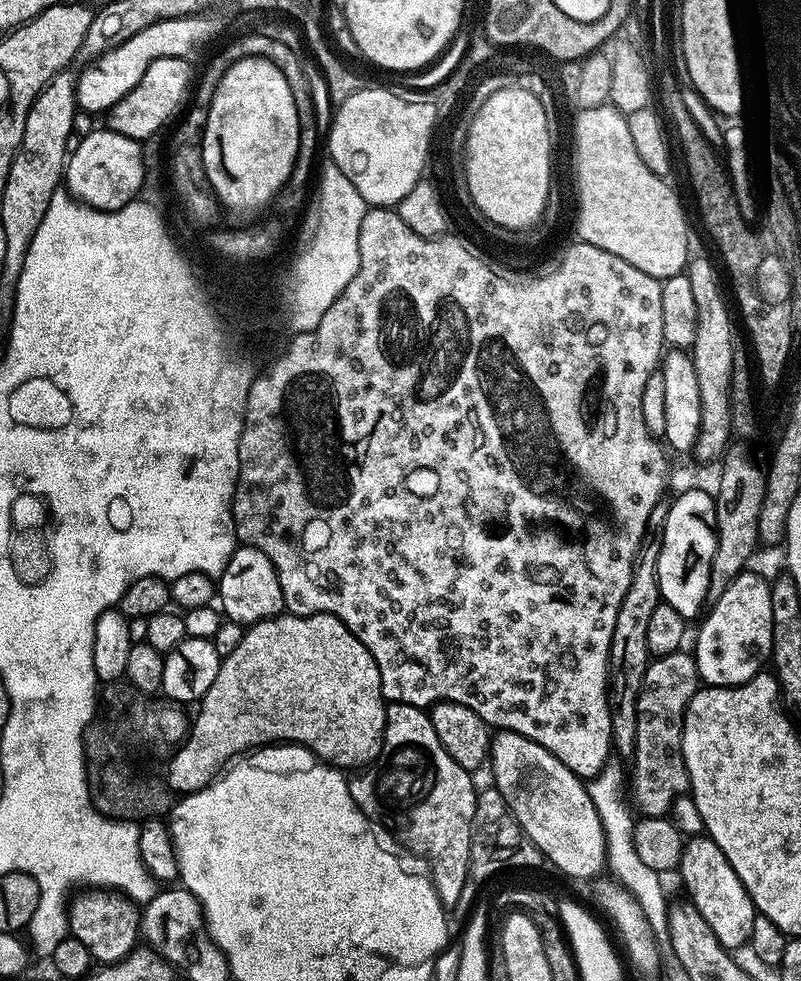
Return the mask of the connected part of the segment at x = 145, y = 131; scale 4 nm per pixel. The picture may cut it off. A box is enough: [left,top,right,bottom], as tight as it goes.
[107,56,194,142]

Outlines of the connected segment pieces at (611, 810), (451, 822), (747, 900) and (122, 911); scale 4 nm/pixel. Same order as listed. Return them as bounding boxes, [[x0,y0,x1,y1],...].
[[587,759,670,930],[348,703,477,909],[678,835,758,950],[69,890,141,965]]

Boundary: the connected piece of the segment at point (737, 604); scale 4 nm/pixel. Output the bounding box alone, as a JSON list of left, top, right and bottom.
[694,571,774,688]

